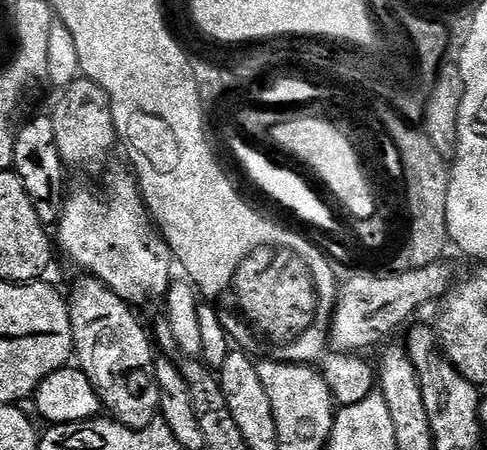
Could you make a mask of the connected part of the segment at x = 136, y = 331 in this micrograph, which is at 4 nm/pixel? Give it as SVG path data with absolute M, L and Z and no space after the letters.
M82 275L78 279L66 300L79 366L94 386L101 408L113 420L128 429L144 429L157 418L160 408L151 336L116 292L96 277Z

